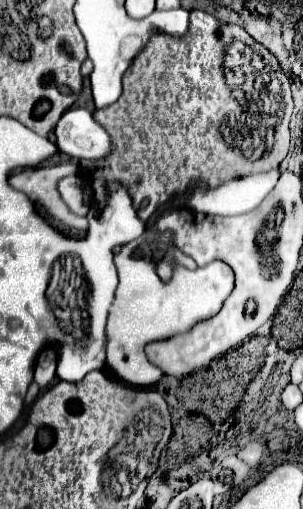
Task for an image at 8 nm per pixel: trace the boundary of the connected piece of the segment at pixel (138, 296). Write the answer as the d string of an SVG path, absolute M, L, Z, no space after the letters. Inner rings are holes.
M144 233L138 241L124 245L116 253L120 283L106 327L108 367L112 367L112 371L120 379L136 387L150 387L160 381L154 379L154 371L150 371L150 365L144 365L144 345L148 341L158 341L176 333L184 333L196 321L204 321L216 315L234 289L234 271L224 261L212 261L194 271L176 265L174 277L168 283L162 283L154 271L154 259L132 257L134 249L144 243L148 243L148 233Z

